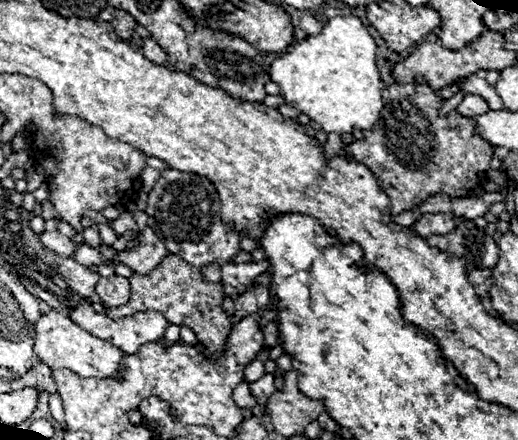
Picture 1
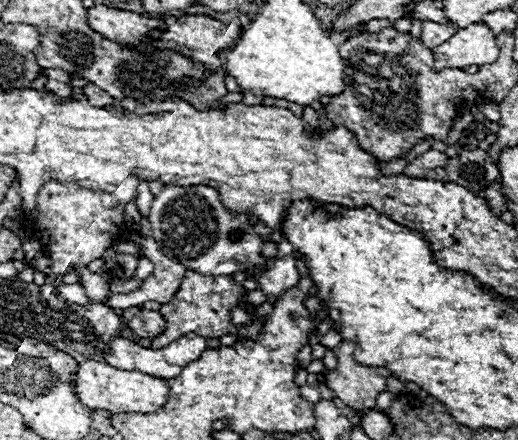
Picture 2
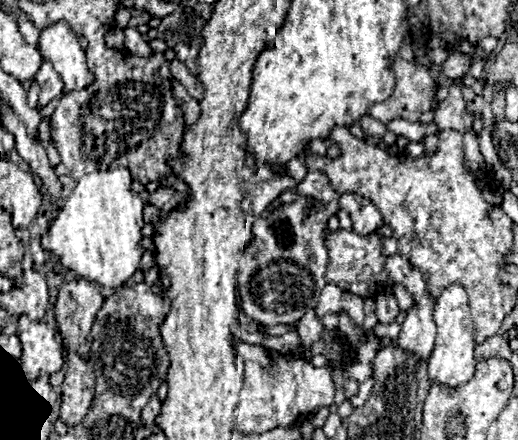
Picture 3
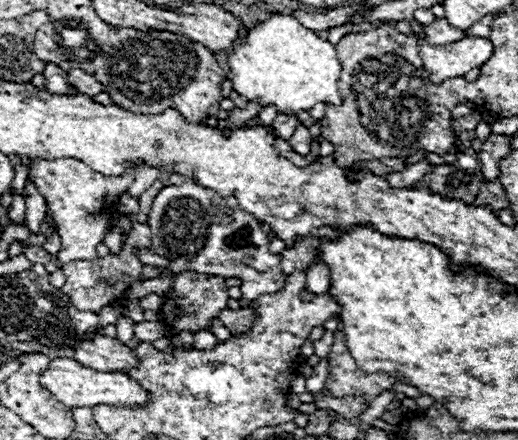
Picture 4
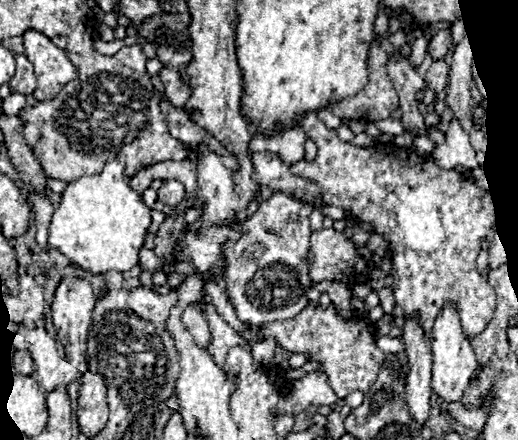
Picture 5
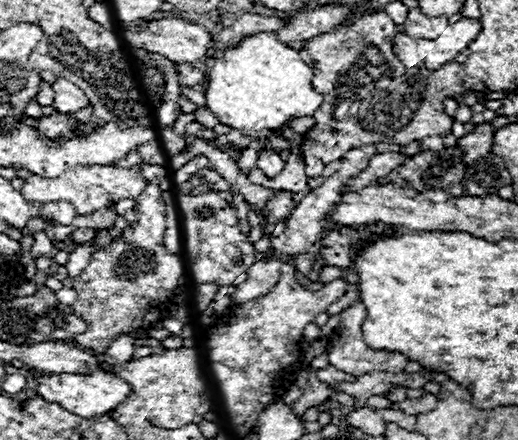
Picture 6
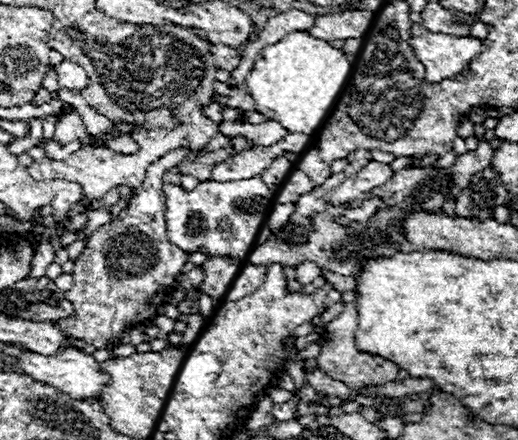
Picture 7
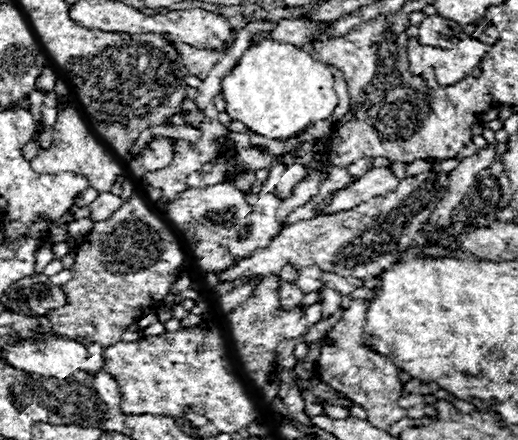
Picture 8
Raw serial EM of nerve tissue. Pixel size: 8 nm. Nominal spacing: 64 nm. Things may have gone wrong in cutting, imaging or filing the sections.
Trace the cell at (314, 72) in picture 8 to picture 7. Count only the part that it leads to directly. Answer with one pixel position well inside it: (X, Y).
(305, 84)

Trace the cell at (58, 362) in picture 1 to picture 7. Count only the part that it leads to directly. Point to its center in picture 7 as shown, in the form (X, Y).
(76, 374)

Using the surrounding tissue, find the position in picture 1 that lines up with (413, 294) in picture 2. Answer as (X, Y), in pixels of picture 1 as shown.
(376, 344)

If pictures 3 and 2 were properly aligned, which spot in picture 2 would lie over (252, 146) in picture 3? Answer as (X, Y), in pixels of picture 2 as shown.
(344, 219)

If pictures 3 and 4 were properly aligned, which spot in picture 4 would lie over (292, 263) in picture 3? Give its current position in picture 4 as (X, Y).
(204, 244)

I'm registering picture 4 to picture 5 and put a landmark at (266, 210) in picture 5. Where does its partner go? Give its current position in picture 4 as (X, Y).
(262, 236)

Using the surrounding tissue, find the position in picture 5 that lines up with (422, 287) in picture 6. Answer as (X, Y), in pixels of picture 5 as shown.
(295, 43)

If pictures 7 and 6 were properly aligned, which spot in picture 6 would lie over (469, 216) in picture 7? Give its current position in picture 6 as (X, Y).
(473, 199)

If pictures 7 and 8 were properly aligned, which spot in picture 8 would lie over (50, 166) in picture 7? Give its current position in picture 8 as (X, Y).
(52, 162)

